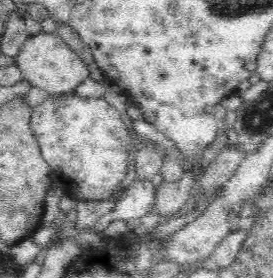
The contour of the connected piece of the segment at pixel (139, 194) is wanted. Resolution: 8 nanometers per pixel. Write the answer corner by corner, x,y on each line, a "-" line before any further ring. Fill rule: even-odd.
134,180
116,198
114,209
102,215
91,229
93,233
103,233
114,219
127,222
151,213
156,188
152,180

